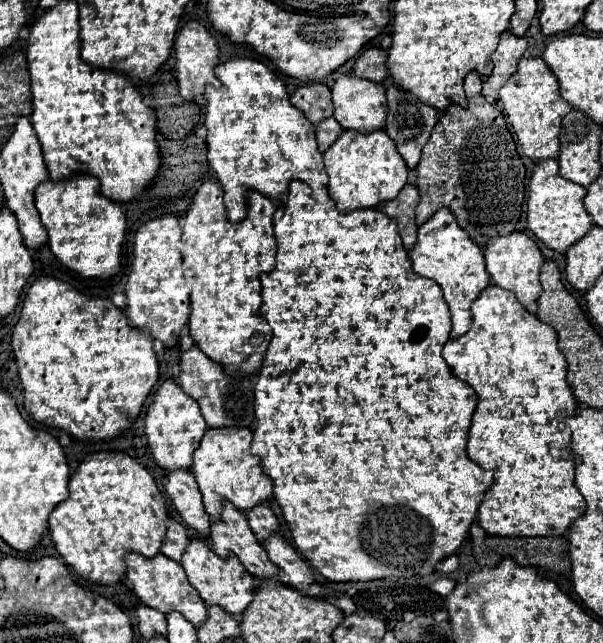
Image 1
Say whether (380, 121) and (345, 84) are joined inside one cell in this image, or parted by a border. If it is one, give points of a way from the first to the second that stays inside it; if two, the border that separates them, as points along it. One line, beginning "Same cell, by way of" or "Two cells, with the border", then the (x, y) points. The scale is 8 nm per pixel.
Same cell, by way of (371, 116), (351, 110)

